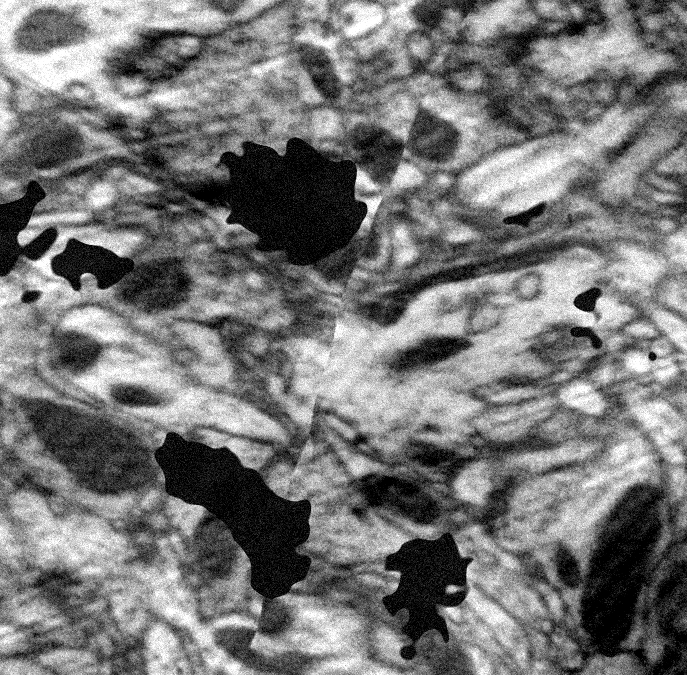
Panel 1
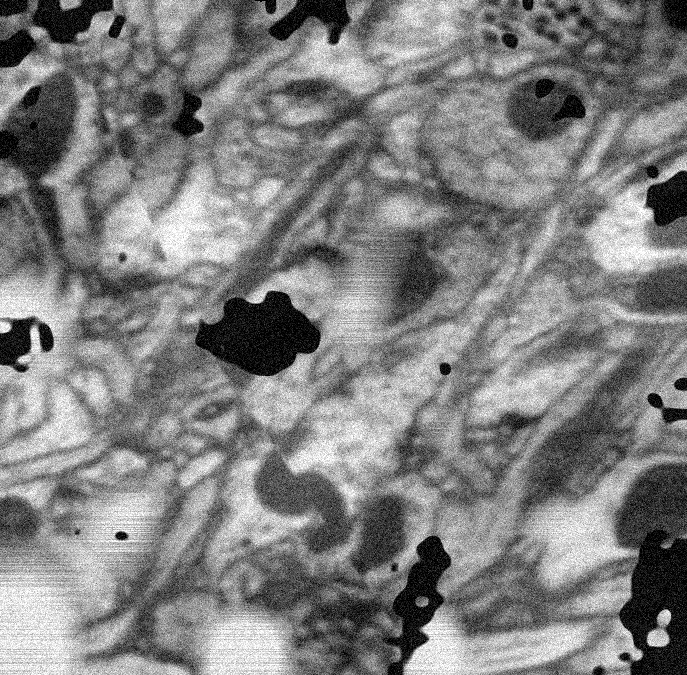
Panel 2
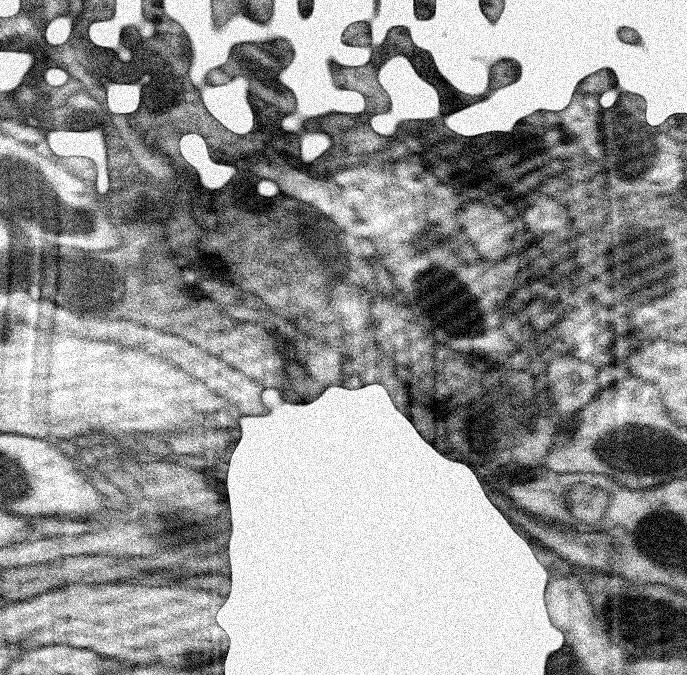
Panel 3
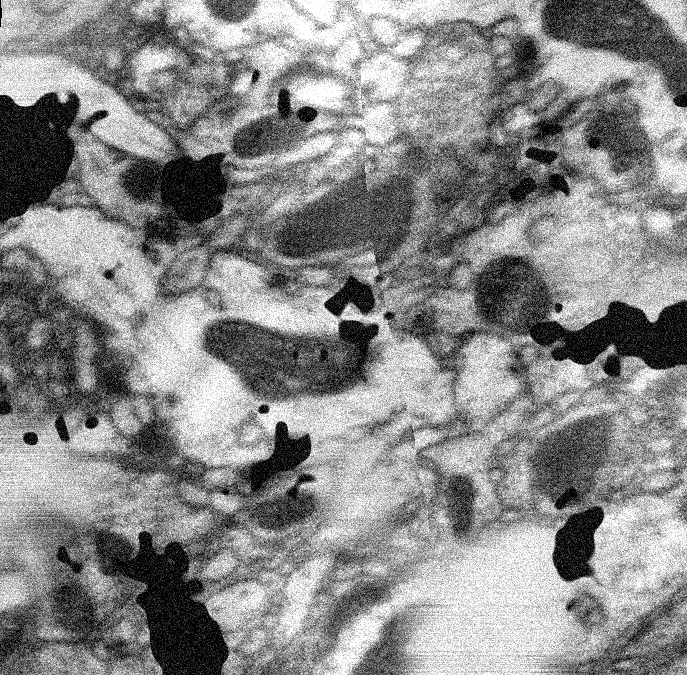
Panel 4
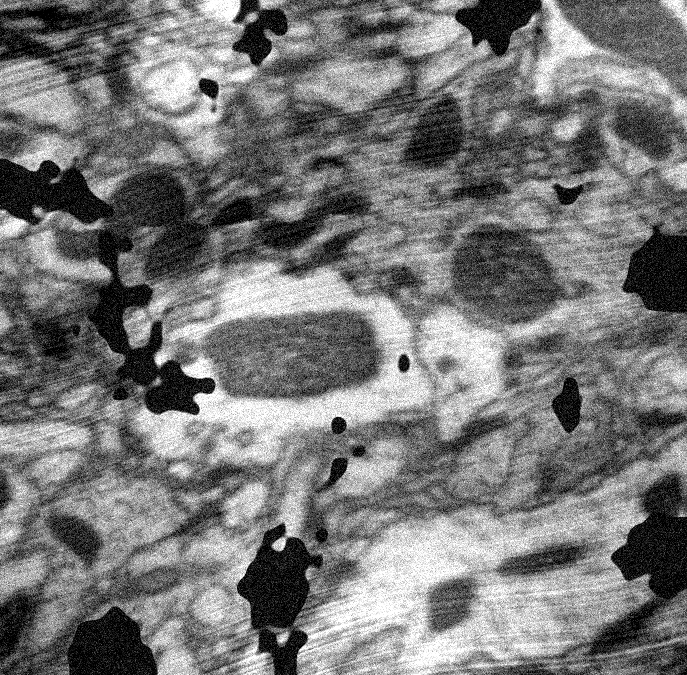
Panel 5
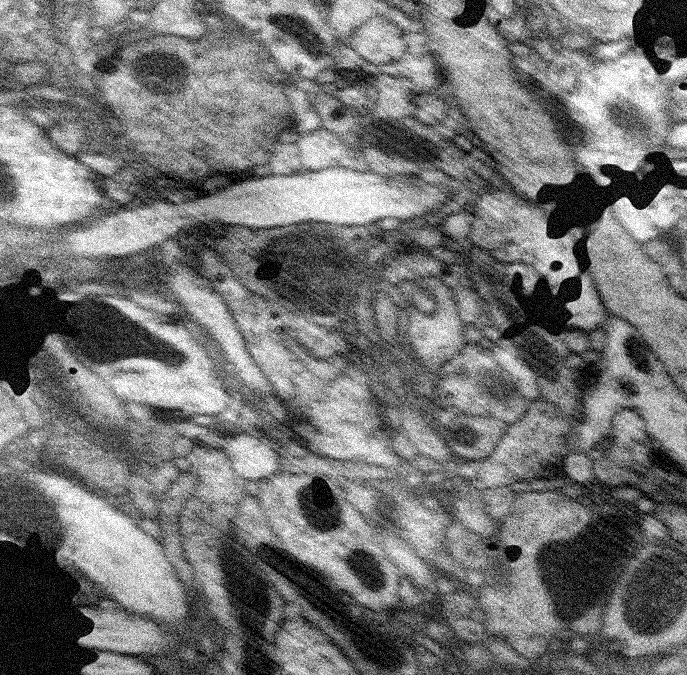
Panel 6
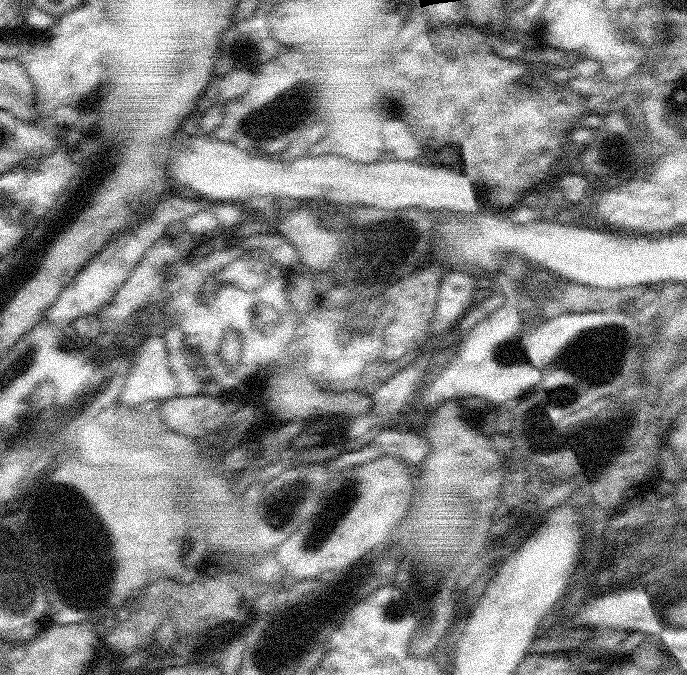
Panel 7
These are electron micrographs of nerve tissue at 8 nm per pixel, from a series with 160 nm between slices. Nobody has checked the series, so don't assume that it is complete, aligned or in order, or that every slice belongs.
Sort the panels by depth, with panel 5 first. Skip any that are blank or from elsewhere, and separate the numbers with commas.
5, 4, 1, 7, 6, 2, 3

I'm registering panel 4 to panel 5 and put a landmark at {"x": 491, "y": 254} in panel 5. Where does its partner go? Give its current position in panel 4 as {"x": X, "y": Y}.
{"x": 496, "y": 281}

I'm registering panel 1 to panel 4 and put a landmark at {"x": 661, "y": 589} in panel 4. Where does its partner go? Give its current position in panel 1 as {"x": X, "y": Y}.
{"x": 32, "y": 586}

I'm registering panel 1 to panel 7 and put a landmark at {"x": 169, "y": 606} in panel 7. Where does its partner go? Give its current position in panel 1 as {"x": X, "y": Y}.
{"x": 527, "y": 619}

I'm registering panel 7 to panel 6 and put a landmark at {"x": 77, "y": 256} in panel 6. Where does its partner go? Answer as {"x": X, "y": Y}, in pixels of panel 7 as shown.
{"x": 617, "y": 276}

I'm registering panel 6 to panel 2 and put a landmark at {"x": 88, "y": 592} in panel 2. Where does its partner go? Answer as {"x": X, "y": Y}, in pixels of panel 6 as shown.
{"x": 607, "y": 611}

